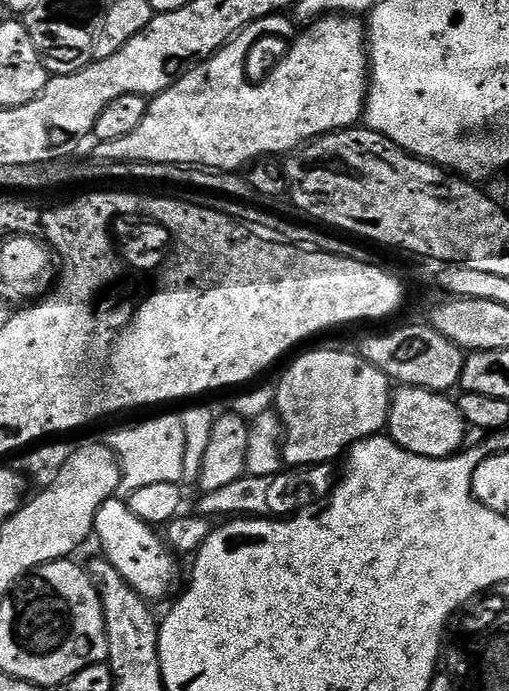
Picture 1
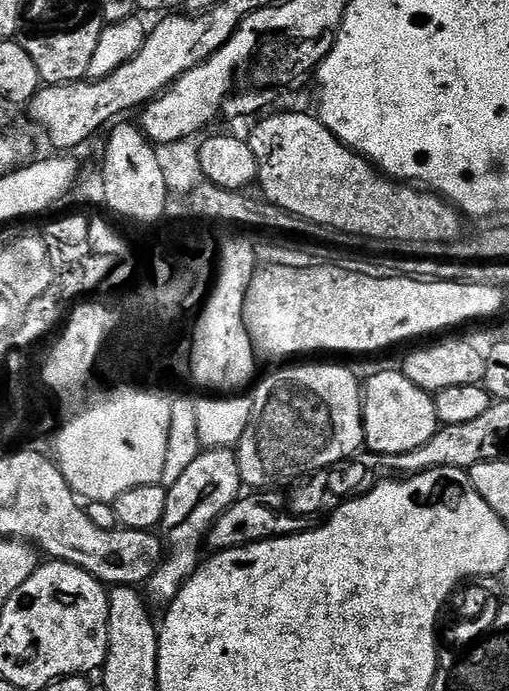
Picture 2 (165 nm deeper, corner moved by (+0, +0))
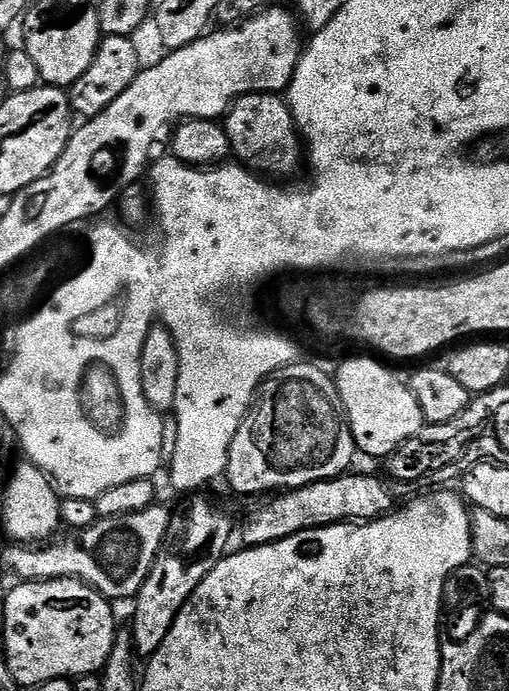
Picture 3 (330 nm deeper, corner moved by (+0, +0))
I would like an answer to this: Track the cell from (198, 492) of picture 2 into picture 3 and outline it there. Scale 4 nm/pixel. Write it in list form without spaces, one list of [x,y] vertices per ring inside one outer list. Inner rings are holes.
[[[198,494],[191,497],[182,510],[176,510],[171,515],[169,528],[147,580],[134,598],[136,613],[132,616],[130,631],[133,649],[139,657],[150,658],[157,652],[182,606],[227,553],[234,524],[232,528],[225,514],[203,496]]]

